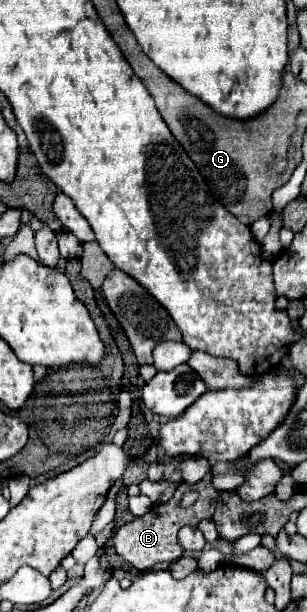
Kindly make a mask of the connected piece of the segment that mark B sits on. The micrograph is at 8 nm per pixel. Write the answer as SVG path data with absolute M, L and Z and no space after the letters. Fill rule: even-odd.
M210 475L204 477L204 481L200 481L196 485L180 483L178 493L170 501L154 505L144 517L136 517L134 521L122 525L116 531L116 535L114 535L114 549L116 549L116 553L124 561L134 565L138 571L150 571L156 563L172 563L172 561L180 559L184 555L184 549L180 547L180 543L176 539L178 529L184 527L184 525L198 525L202 519L210 519L212 513L214 513L214 507L216 507L216 497L218 497L218 491L212 487ZM188 491L196 491L198 499L190 507L180 507L182 495L188 493Z

